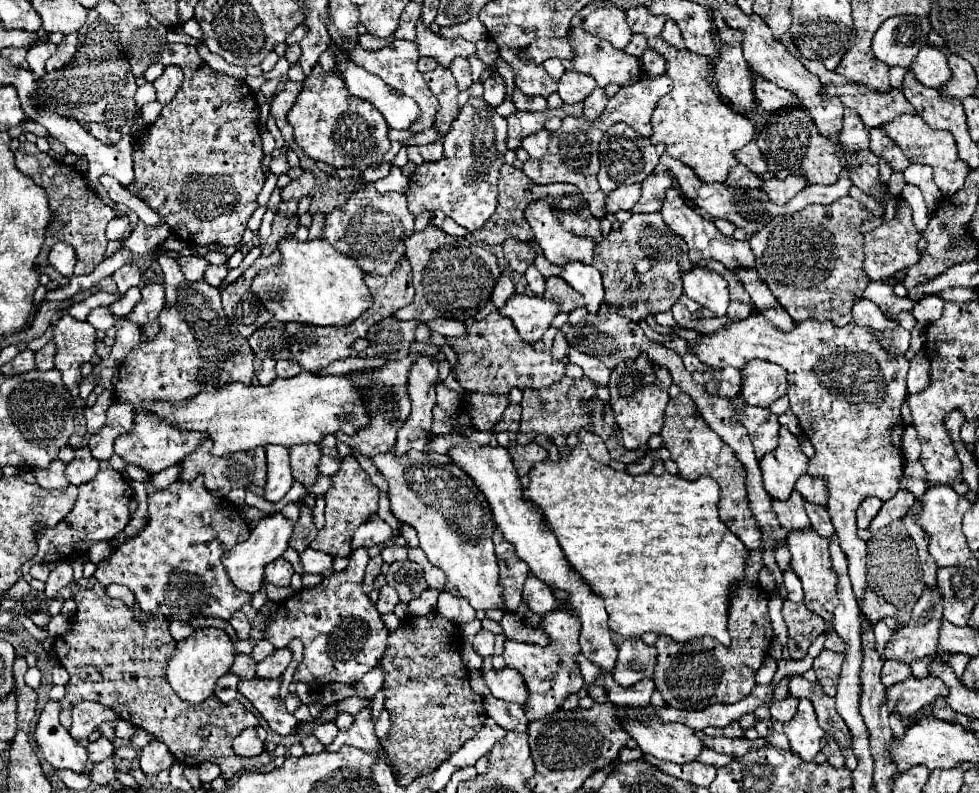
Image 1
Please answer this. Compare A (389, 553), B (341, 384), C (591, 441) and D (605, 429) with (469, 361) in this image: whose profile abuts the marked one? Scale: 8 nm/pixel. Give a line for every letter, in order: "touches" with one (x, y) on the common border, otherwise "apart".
A: apart
B: apart
C: apart
D: touches (546, 386)

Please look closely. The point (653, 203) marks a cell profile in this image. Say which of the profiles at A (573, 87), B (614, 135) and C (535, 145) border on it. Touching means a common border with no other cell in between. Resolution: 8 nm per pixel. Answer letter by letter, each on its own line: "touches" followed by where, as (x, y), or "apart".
A: apart
B: touches (645, 177)
C: apart

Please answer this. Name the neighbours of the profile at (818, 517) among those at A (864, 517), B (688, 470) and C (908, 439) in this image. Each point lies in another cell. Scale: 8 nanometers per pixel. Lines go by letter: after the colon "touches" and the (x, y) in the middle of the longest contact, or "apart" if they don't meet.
A: apart
B: apart
C: apart

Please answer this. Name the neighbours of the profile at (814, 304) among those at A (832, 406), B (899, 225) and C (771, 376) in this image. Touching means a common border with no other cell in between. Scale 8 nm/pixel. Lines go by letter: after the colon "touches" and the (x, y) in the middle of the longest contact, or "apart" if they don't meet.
A: touches (824, 320)
B: touches (864, 259)
C: apart

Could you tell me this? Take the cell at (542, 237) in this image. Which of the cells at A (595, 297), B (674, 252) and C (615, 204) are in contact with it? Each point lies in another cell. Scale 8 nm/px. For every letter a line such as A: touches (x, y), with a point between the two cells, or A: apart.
A: touches (578, 261)
B: touches (593, 253)
C: apart

